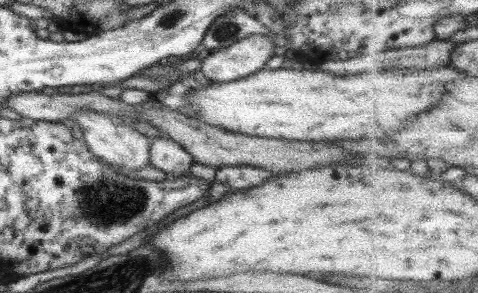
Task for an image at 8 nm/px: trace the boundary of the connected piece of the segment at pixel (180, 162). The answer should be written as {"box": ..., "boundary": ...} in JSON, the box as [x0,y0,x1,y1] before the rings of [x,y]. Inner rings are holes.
{"box":[148,136,193,178],"boundary":[[[155,136],[149,140],[148,164],[161,170],[167,178],[183,176],[193,163],[192,156],[171,139]]]}

